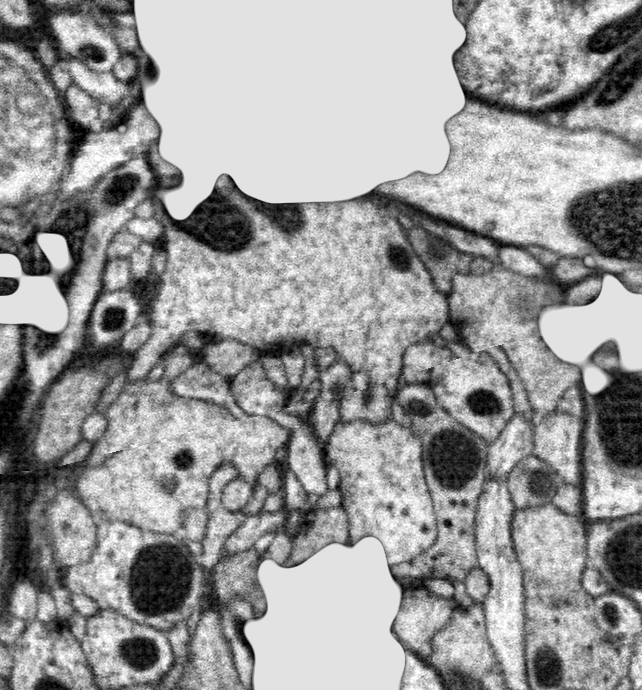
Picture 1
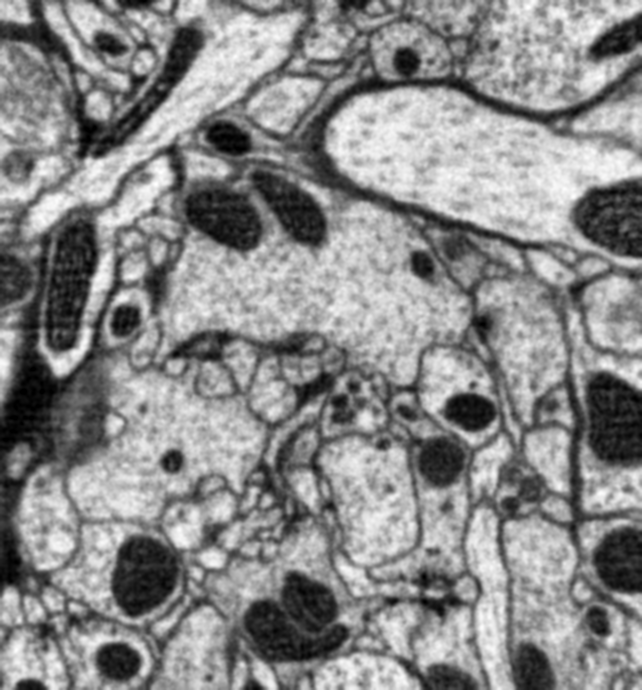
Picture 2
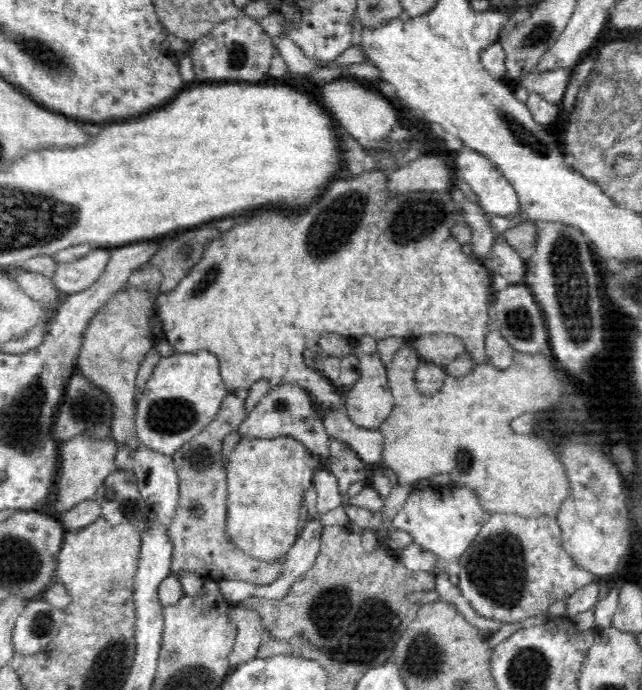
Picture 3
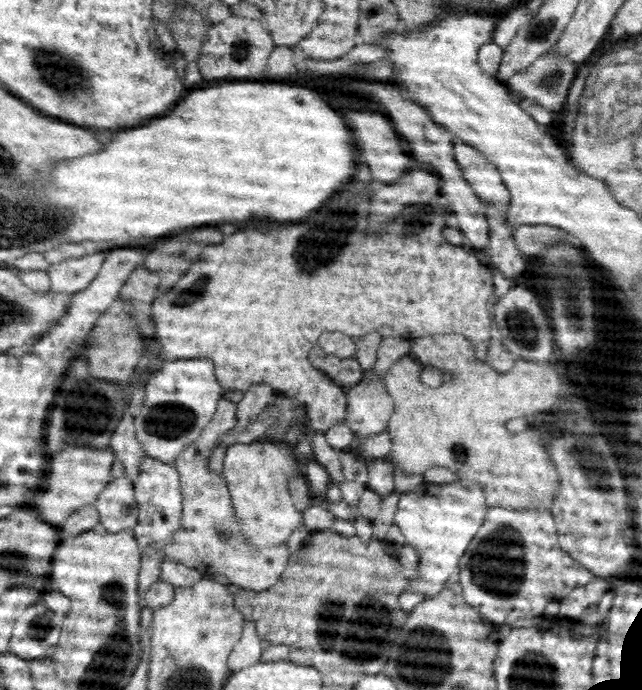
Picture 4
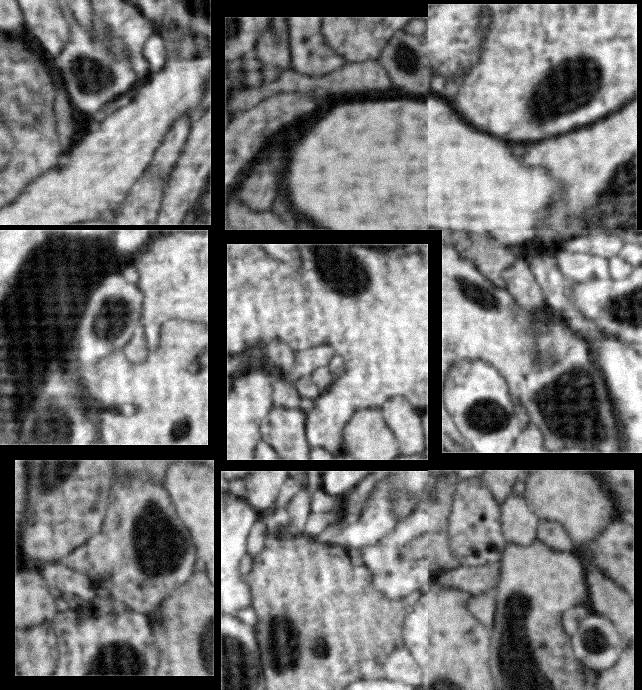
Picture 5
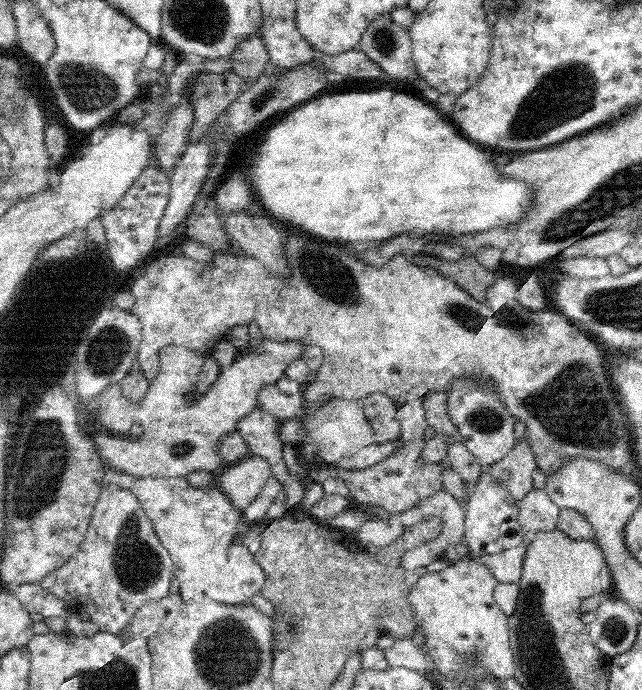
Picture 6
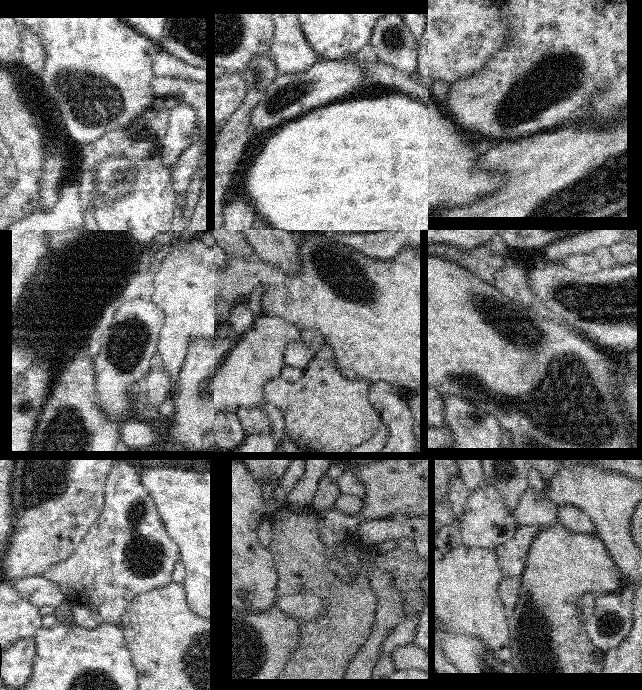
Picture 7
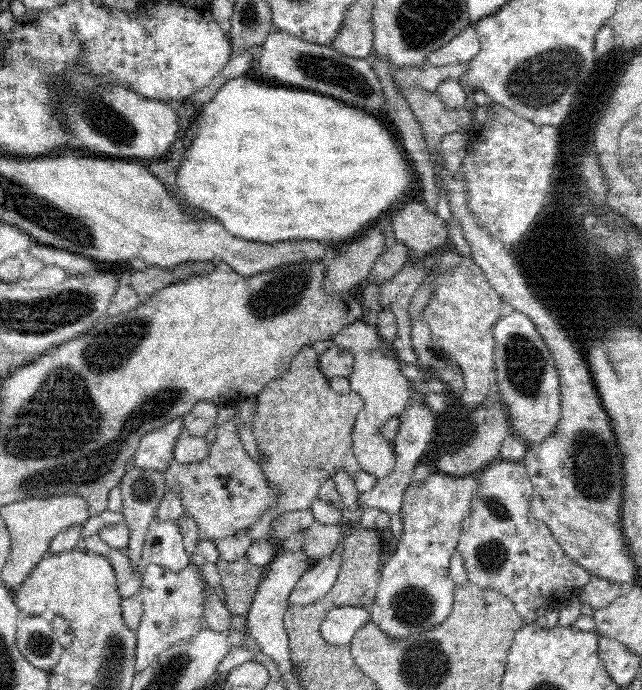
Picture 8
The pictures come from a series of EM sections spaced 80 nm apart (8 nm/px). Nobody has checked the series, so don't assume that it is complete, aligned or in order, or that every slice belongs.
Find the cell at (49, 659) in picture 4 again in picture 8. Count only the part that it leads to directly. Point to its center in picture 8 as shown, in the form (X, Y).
(87, 689)

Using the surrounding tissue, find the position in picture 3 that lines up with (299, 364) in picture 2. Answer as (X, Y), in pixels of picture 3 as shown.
(342, 364)

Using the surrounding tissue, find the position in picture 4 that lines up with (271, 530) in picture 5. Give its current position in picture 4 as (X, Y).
(377, 519)

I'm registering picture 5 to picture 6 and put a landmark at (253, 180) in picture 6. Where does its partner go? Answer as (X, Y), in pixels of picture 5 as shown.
(273, 189)

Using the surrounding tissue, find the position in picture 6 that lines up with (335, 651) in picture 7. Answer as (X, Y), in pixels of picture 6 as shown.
(327, 655)

